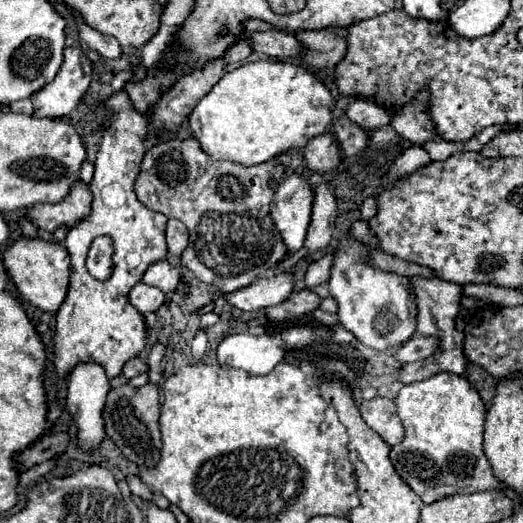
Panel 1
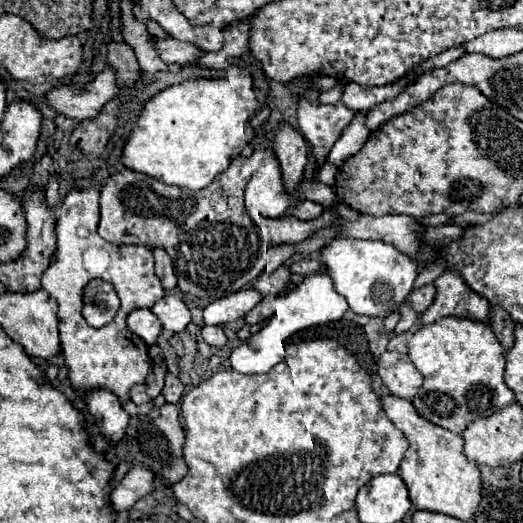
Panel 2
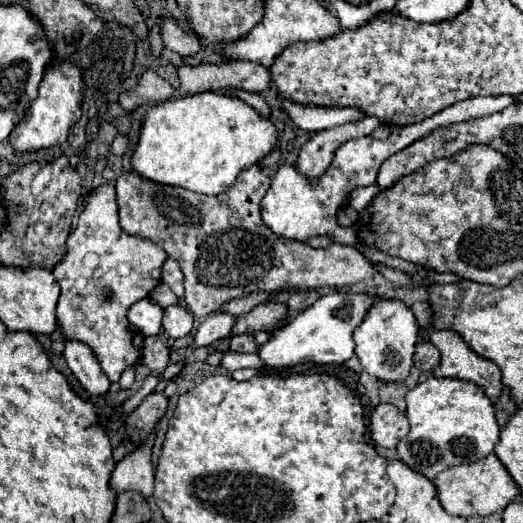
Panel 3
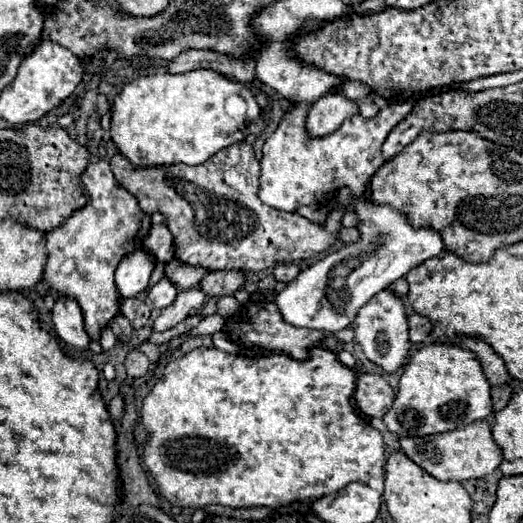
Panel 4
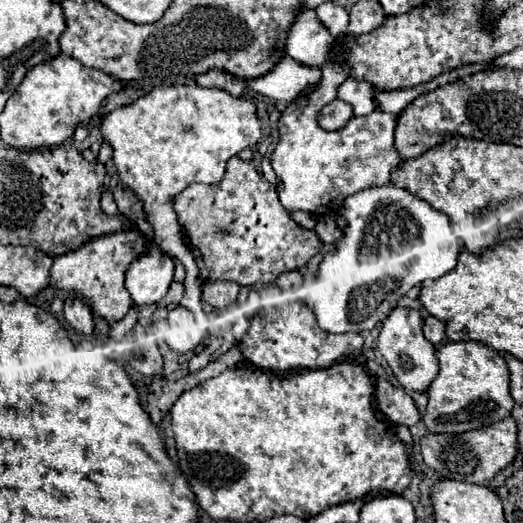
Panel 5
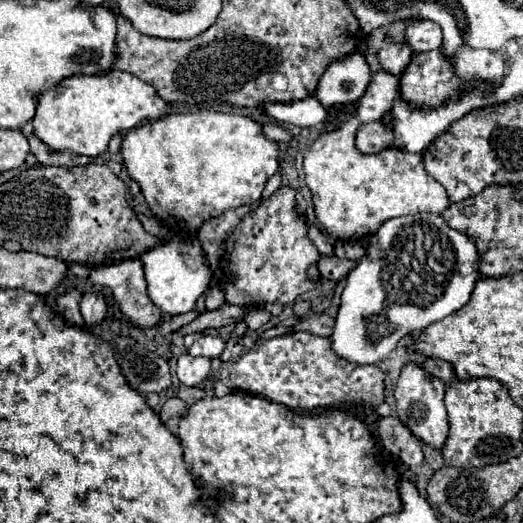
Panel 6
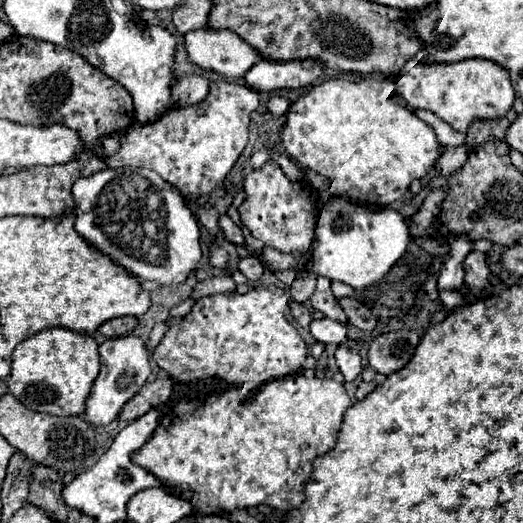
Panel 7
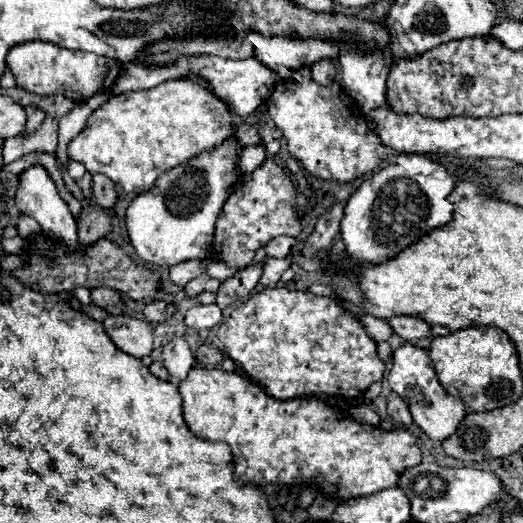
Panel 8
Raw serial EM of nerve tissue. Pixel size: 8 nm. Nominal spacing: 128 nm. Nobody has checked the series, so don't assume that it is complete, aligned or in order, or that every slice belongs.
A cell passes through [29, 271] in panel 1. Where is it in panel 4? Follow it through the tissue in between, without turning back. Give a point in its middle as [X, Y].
[14, 259]

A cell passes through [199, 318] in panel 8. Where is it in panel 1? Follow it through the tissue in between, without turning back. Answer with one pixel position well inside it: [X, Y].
[163, 274]

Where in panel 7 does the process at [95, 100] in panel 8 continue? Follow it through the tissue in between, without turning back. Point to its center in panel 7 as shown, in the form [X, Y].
[445, 135]

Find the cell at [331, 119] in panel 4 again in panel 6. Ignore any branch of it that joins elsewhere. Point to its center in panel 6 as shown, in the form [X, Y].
[376, 137]

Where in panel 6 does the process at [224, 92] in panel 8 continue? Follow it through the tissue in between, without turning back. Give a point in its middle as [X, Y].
[310, 113]

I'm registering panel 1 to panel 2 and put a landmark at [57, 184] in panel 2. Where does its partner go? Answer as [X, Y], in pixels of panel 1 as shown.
[99, 131]

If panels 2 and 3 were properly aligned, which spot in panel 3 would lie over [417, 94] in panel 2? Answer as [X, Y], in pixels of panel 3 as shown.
[445, 144]

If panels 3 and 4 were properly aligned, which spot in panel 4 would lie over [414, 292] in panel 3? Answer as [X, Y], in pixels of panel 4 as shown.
[407, 263]

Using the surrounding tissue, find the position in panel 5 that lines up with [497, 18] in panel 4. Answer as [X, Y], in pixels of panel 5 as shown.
[500, 9]

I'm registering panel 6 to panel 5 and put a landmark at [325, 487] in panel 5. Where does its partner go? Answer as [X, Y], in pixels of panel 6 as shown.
[331, 520]

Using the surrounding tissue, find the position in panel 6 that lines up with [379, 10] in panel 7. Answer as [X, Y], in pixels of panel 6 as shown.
[182, 40]

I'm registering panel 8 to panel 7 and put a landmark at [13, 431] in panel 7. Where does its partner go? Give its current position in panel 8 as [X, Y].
[522, 431]

